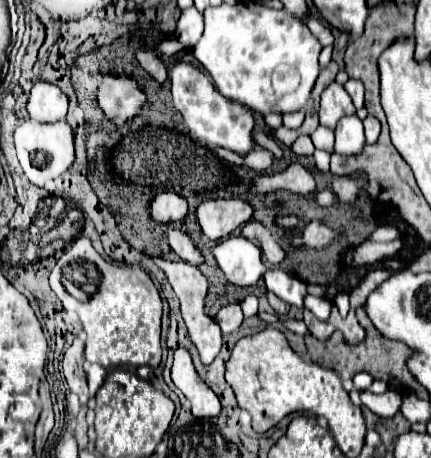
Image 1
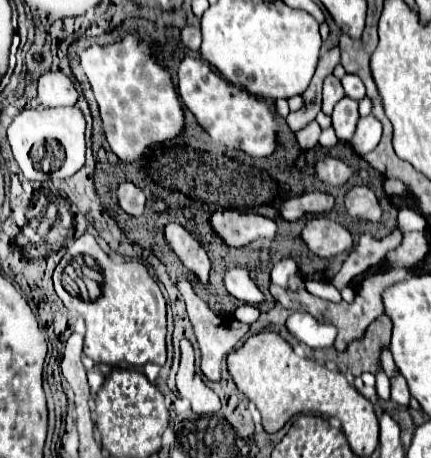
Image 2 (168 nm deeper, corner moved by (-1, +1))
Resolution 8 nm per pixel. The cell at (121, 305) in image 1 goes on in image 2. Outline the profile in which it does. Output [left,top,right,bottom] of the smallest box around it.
[73,241,165,367]

